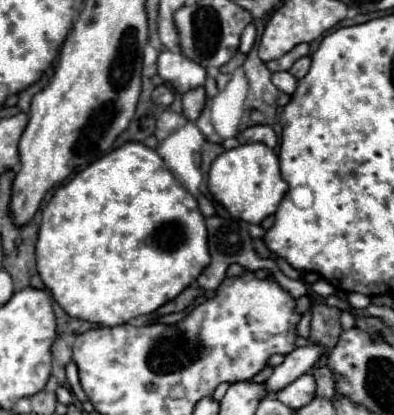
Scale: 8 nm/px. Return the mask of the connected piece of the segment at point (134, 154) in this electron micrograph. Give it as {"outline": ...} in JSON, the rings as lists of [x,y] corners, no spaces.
{"outline":[[[125,142],[55,190],[43,208],[35,254],[41,280],[59,306],[69,316],[99,326],[119,326],[155,312],[189,288],[209,266],[205,218],[197,200],[171,174],[159,154],[141,142]]]}

